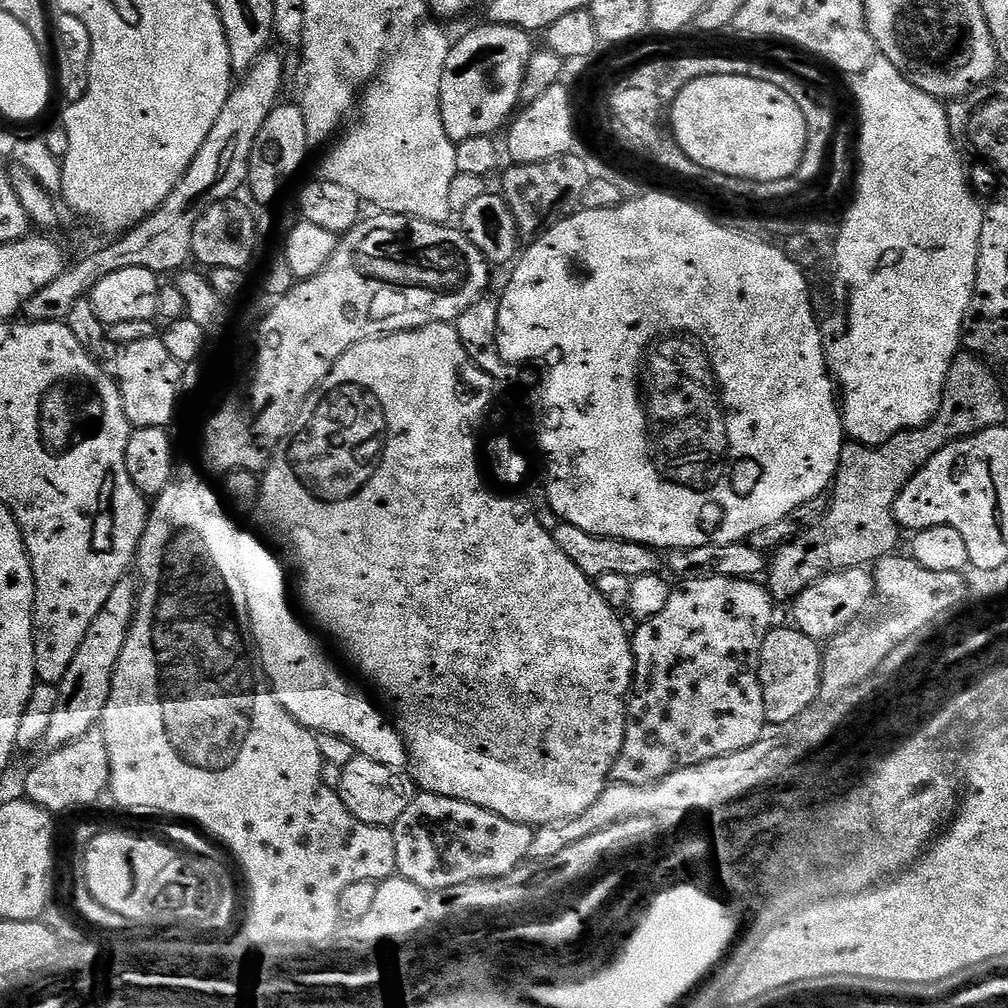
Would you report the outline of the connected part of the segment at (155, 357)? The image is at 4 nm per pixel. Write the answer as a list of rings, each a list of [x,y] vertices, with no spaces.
[[[159,335],[142,338],[142,342],[130,342],[117,352],[120,353],[116,356],[114,379],[120,388],[122,410],[133,429],[168,428],[176,418],[184,368],[167,353]]]

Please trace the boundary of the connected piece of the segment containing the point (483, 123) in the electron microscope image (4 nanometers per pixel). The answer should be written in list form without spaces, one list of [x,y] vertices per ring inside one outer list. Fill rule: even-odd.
[[[487,22],[481,24],[481,28],[470,29],[457,44],[455,41],[449,47],[446,70],[442,70],[442,94],[440,95],[442,126],[446,126],[446,134],[456,145],[466,142],[466,138],[495,137],[496,131],[500,127],[503,129],[513,119],[521,103],[520,95],[523,80],[527,74],[527,64],[534,53],[533,37],[520,28]]]

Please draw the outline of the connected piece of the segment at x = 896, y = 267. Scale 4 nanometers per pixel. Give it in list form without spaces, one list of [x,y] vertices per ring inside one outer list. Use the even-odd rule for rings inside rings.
[[[876,58],[869,65],[870,70],[864,74],[859,92],[864,104],[864,168],[865,179],[862,194],[856,203],[856,213],[847,214],[842,220],[842,238],[840,239],[840,267],[844,290],[850,294],[850,314],[844,317],[842,327],[831,333],[824,342],[824,356],[828,367],[838,385],[842,397],[842,415],[845,433],[855,443],[875,446],[884,444],[899,432],[908,428],[925,428],[936,417],[944,397],[946,374],[952,360],[962,348],[964,319],[970,310],[972,295],[976,289],[976,271],[978,270],[978,246],[982,238],[984,208],[979,204],[974,191],[961,149],[952,141],[952,125],[945,105],[935,96],[918,90],[901,74],[889,60]]]

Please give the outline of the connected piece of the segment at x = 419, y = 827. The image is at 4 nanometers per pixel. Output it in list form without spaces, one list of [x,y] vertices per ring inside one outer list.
[[[421,791],[414,802],[410,802],[410,806],[402,813],[402,818],[398,818],[391,829],[394,834],[397,873],[427,893],[476,881],[496,882],[500,880],[499,876],[507,878],[528,860],[534,831],[530,824],[510,822],[490,810],[482,810],[482,806],[426,791]]]

